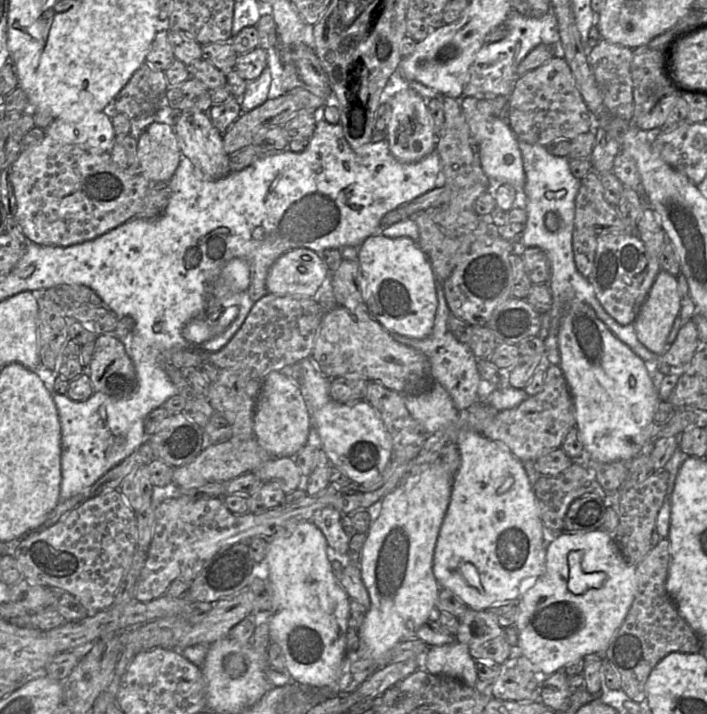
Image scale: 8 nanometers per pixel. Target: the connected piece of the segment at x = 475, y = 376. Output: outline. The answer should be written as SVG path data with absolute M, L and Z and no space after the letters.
M446 298L438 299L433 330L428 337L415 339L395 332L389 333L395 341L412 347L425 355L431 377L446 389L456 409L460 412L480 402L478 388L482 378L477 368L477 359L469 345L459 342L447 328L450 313Z

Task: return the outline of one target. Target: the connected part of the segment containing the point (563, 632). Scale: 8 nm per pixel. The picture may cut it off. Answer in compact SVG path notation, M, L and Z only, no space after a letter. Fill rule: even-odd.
M602 529L588 532L560 532L546 547L544 573L518 599L518 647L540 674L548 676L591 653L603 654L625 620L637 589L636 565L621 553L613 534Z

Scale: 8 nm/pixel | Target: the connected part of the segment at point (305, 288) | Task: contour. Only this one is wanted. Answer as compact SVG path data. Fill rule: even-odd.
M296 248L274 262L266 278L266 288L271 294L313 298L329 275L316 252Z

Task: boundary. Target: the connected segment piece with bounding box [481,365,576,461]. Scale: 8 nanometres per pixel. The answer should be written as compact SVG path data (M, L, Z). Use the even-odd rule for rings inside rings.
M549 365L541 392L529 396L515 408L499 411L481 434L502 442L520 461L536 461L543 454L560 448L575 423L573 399L563 372L559 365Z

